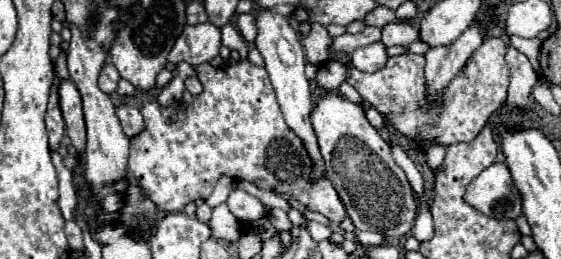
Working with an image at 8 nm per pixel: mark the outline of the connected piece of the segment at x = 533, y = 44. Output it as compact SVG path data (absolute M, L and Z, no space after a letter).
M510 37L510 43L512 43L512 47L516 47L520 53L524 53L528 59L530 59L530 63L532 63L532 67L540 73L540 63L538 63L538 53L540 53L540 39L538 37L534 37L534 39L522 39L522 37Z

